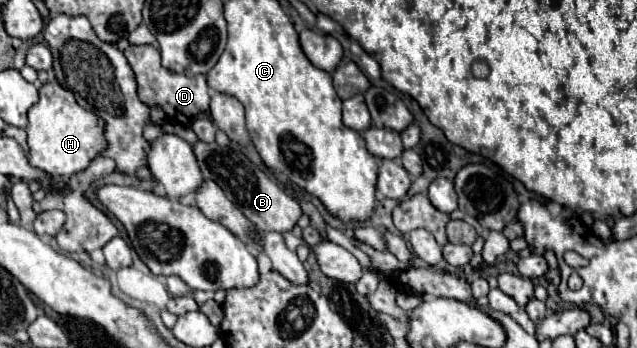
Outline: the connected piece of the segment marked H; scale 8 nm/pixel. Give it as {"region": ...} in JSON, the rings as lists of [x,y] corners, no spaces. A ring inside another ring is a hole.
{"region":[[[53,77],[39,87],[39,101],[29,109],[27,143],[29,161],[33,167],[47,171],[53,177],[71,177],[85,171],[89,163],[105,149],[105,121],[95,113],[83,109],[71,89],[59,85]]]}

